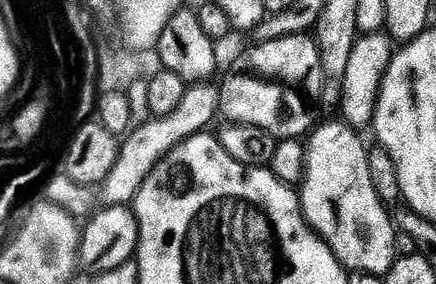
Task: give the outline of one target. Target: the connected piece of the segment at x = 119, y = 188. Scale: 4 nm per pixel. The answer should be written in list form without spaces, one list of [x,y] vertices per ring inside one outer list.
[[[209,84],[192,85],[186,89],[184,98],[171,114],[150,119],[151,122],[141,125],[137,130],[132,129],[122,141],[121,152],[112,167],[111,174],[103,185],[104,203],[112,207],[130,205],[137,197],[143,182],[150,176],[155,165],[176,145],[181,144],[187,137],[202,133],[204,128],[219,110],[218,91]]]

